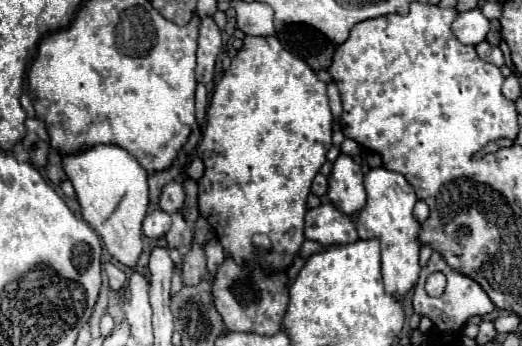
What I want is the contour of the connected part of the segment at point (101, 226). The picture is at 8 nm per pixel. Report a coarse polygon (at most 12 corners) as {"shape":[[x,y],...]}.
{"shape":[[115,145],[63,159],[83,219],[133,269],[145,169]]}

